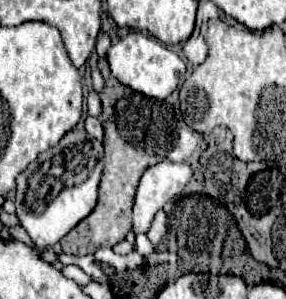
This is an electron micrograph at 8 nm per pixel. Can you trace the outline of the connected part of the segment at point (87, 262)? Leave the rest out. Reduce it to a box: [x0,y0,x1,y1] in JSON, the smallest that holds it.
[59,254,95,272]

